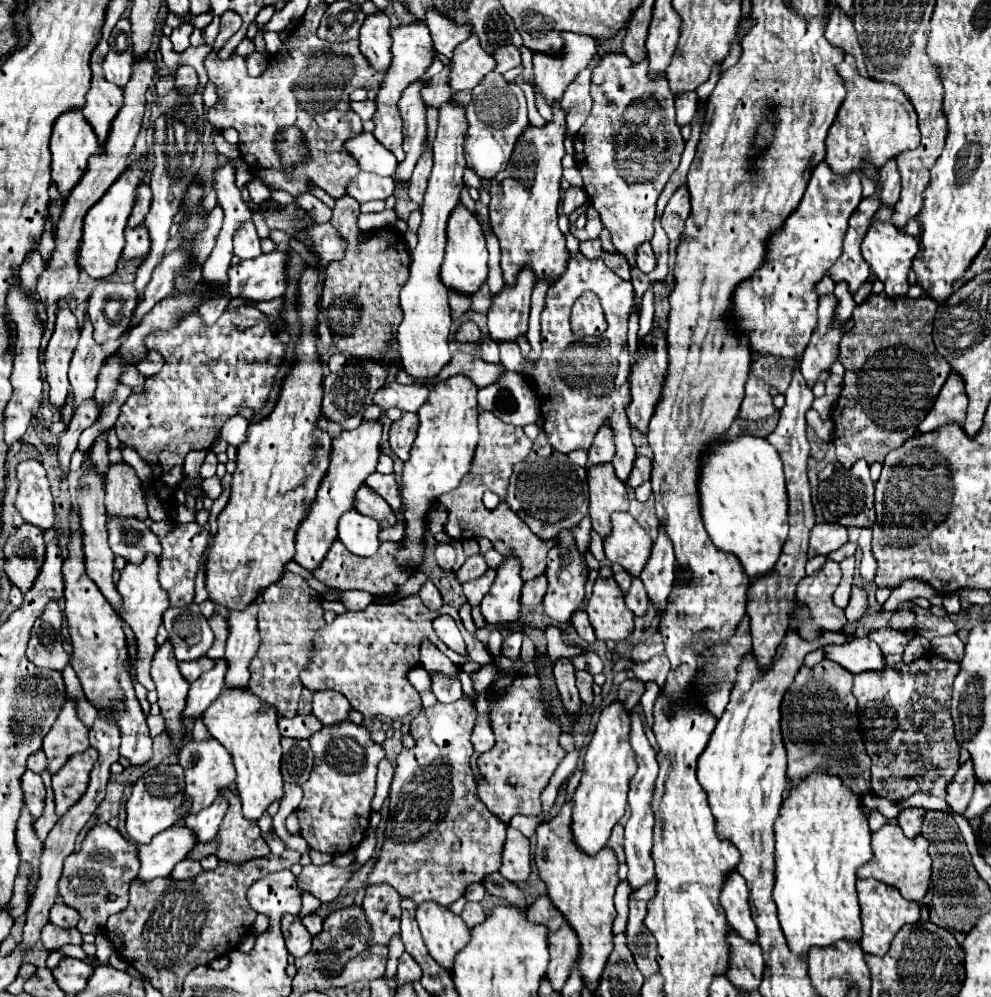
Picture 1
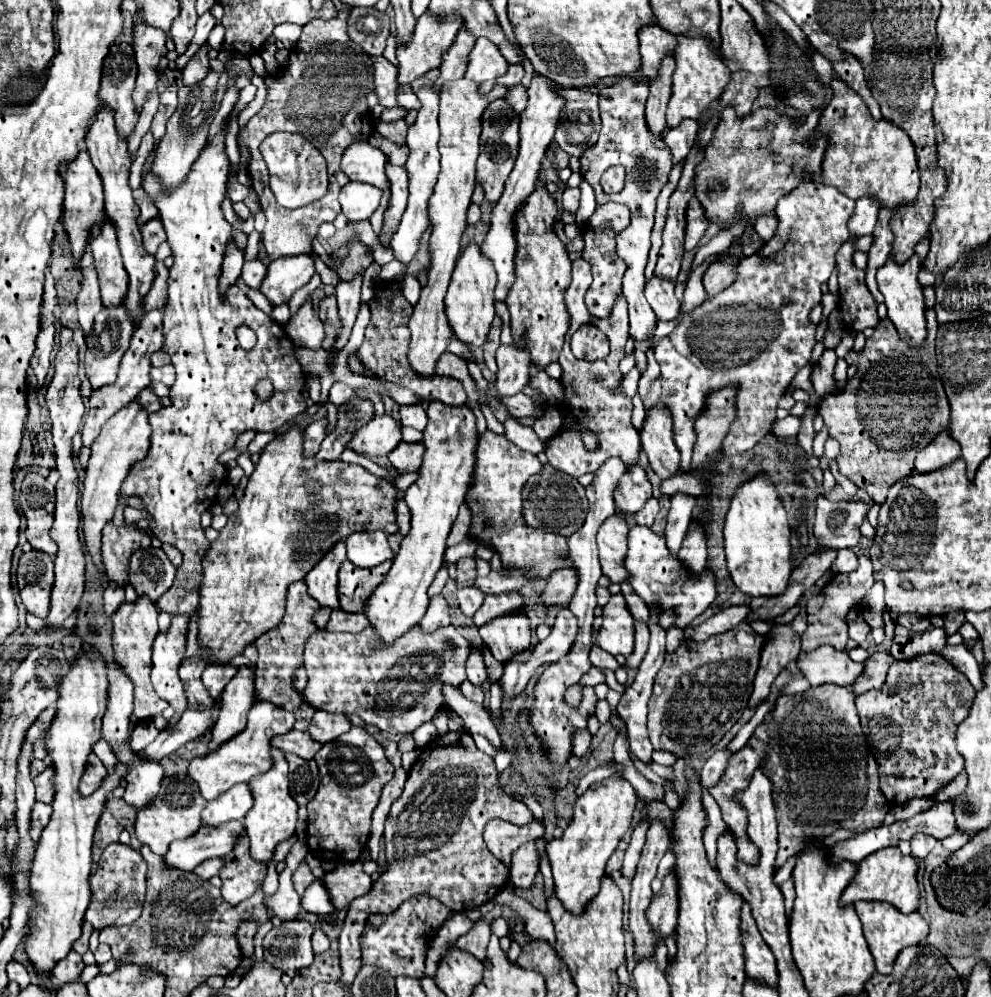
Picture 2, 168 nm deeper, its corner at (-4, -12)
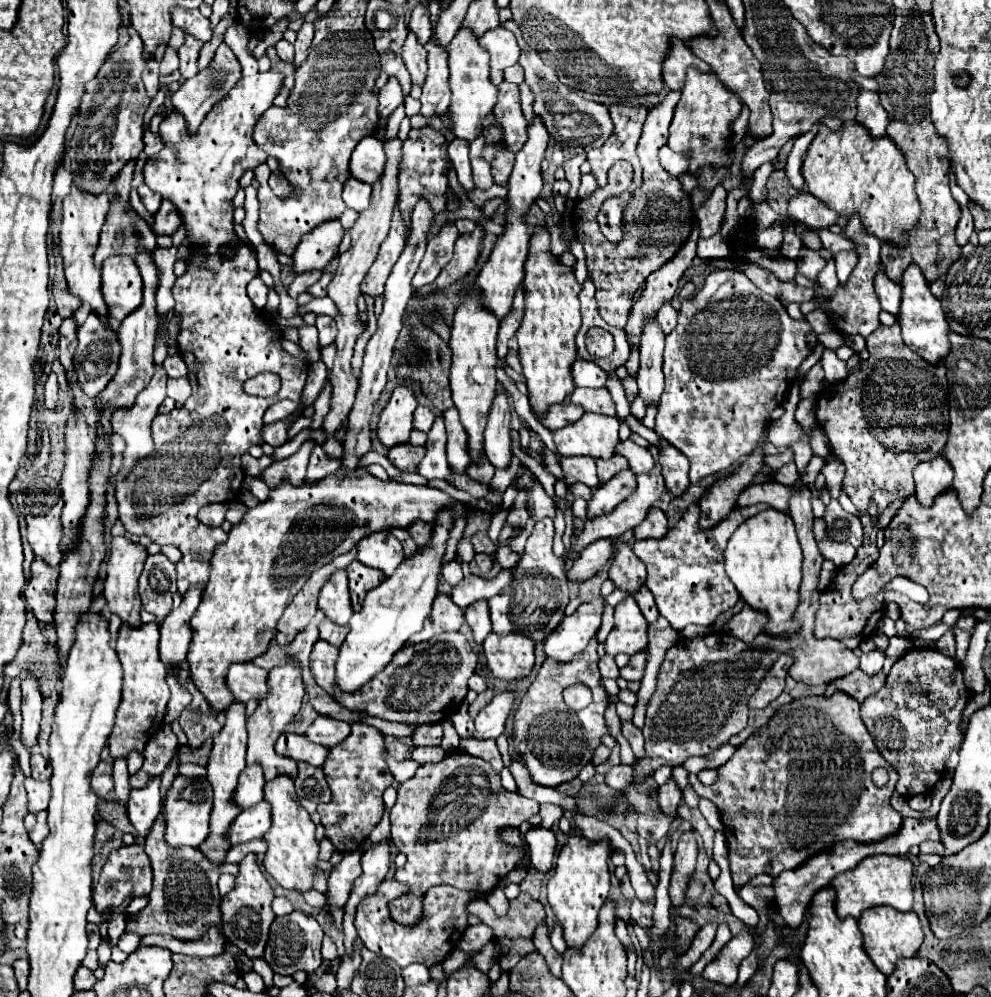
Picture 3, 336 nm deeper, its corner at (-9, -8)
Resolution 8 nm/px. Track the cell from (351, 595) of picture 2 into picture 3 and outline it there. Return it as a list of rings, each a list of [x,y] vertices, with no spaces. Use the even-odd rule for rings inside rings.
[[[352,561],[348,565],[348,581],[350,581],[350,599],[352,599],[352,609],[358,611],[360,609],[360,603],[364,601],[364,595],[380,585],[384,581],[384,573],[378,571],[378,569],[372,569],[372,567],[366,567],[362,565],[360,561]]]

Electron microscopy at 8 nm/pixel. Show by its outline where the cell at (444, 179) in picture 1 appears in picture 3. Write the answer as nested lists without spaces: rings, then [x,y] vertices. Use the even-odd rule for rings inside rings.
[[[462,27],[446,49],[448,49],[450,89],[452,89],[448,119],[452,123],[452,133],[458,139],[466,139],[468,143],[472,143],[482,133],[482,123],[496,105],[498,87],[492,85],[488,79],[488,53],[478,45],[472,31]]]

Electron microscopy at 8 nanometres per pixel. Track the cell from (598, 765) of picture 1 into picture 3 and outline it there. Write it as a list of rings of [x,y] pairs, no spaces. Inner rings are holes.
[[[570,835],[558,853],[556,869],[548,881],[548,901],[552,911],[562,921],[566,945],[582,945],[598,925],[598,909],[604,905],[610,891],[610,843],[608,839],[588,841],[584,847],[584,835]]]

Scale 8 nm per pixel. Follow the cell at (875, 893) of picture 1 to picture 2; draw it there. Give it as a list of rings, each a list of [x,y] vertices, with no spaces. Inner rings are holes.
[[[857,901],[855,911],[861,919],[863,933],[865,933],[865,939],[869,943],[869,951],[875,959],[875,967],[883,975],[891,973],[893,963],[895,963],[901,949],[911,947],[911,945],[921,945],[929,933],[929,923],[917,911],[905,915],[899,909],[895,909],[893,905],[879,903],[879,901]]]

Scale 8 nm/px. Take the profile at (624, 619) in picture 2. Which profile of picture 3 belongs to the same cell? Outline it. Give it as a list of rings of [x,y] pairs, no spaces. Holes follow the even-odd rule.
[[[628,595],[624,601],[616,605],[614,611],[614,629],[610,631],[606,639],[606,653],[608,655],[634,655],[636,651],[644,649],[648,645],[648,621],[644,615],[640,615],[640,607],[636,607],[636,601],[632,595]]]

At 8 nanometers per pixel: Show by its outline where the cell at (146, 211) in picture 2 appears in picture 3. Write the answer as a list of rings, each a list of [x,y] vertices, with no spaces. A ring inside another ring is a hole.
[[[140,185],[140,187],[138,187],[138,195],[140,195],[140,199],[142,199],[144,207],[148,209],[148,213],[150,213],[150,215],[154,215],[154,213],[158,211],[158,207],[160,207],[162,197],[160,197],[160,195],[156,195],[152,189],[148,189],[146,185]]]

